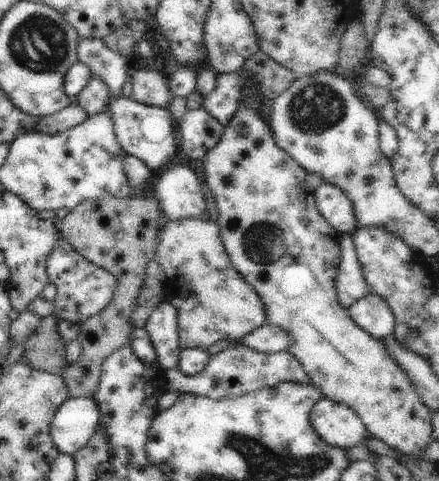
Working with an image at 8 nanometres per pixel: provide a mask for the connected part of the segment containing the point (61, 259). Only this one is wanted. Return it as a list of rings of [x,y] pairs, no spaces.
[[[58,238],[56,241],[54,248],[47,256],[45,269],[49,282],[57,288],[57,295],[53,300],[54,309],[52,314],[56,315],[58,320],[81,325],[91,316],[102,312],[110,304],[110,300],[116,292],[118,280],[114,278],[114,274],[110,274],[107,270],[97,267],[92,261],[86,260],[64,238]]]

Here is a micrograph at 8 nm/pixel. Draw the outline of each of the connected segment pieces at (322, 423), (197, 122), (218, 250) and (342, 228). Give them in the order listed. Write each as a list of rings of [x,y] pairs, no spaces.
[[[324,396],[314,404],[310,424],[325,444],[338,448],[352,448],[359,442],[363,443],[368,435],[365,424],[355,410]]]
[[[204,107],[186,110],[177,125],[179,144],[192,160],[204,160],[208,151],[220,142],[224,127]]]
[[[184,218],[184,220],[176,220],[176,222],[164,220],[163,224],[160,234],[158,234],[159,243],[153,260],[158,261],[158,264],[162,266],[162,270],[167,276],[166,282],[164,283],[163,294],[166,296],[165,301],[172,304],[177,310],[177,330],[181,349],[202,348],[207,350],[208,346],[212,346],[212,344],[218,342],[218,340],[228,340],[234,343],[240,340],[242,336],[246,336],[246,334],[250,334],[250,332],[254,332],[257,328],[267,324],[266,320],[268,320],[268,318],[266,318],[266,308],[264,308],[260,296],[256,294],[256,290],[254,290],[254,288],[247,283],[246,279],[242,278],[242,275],[232,266],[229,254],[226,252],[219,235],[221,228],[216,221],[210,219],[202,220],[202,218]]]
[[[322,183],[314,192],[316,208],[324,220],[341,235],[353,234],[357,228],[353,200],[350,200],[338,186]]]

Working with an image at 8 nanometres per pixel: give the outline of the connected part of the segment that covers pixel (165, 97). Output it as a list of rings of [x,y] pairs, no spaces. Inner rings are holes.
[[[146,66],[131,70],[130,78],[133,82],[131,98],[135,101],[160,108],[167,108],[171,103],[172,94],[166,72]]]

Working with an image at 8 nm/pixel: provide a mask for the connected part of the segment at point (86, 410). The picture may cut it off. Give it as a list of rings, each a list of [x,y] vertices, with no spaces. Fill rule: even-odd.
[[[68,397],[56,411],[50,438],[59,454],[74,456],[96,432],[99,408],[93,398]]]

